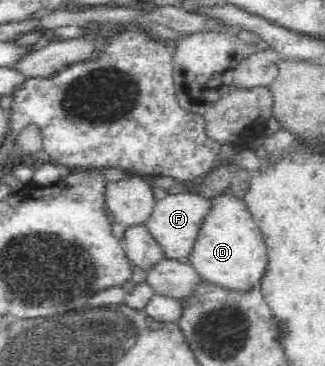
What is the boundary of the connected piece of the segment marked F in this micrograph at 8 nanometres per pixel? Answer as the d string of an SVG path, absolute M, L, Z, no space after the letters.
M193 191L169 193L157 201L150 221L147 221L145 227L155 241L160 243L168 259L188 258L193 252L199 231L210 215L212 206L211 198L201 197Z

